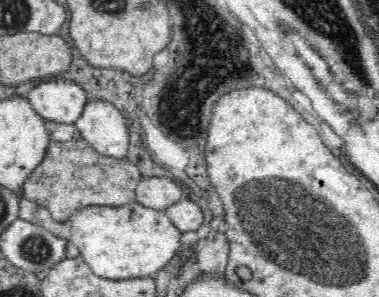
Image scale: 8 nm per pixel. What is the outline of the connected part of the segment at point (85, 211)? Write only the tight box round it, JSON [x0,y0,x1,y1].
[68,201,182,281]

